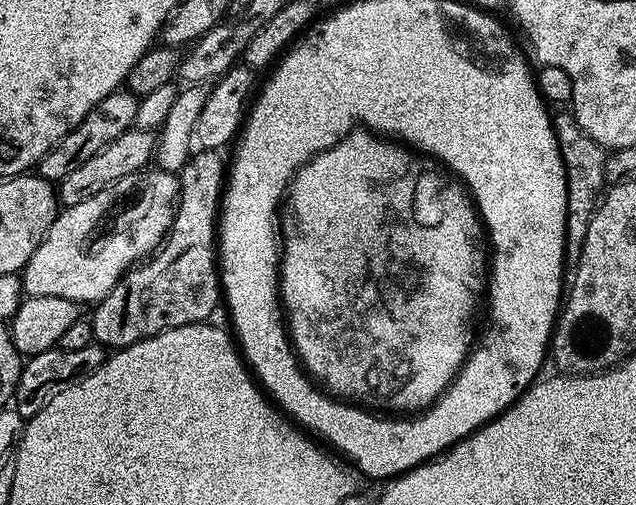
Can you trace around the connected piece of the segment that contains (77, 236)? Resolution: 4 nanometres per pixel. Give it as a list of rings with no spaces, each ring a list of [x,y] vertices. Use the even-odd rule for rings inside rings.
[[[145,170],[130,174],[126,178],[118,178],[118,182],[86,198],[86,202],[78,202],[78,206],[64,208],[42,238],[38,250],[34,250],[30,262],[26,262],[22,270],[23,291],[28,296],[66,298],[81,306],[92,306],[104,300],[110,290],[114,290],[116,283],[124,277],[125,272],[137,263],[136,256],[132,253],[132,228],[136,232],[145,232],[148,236],[163,237],[172,227],[177,200],[178,180],[173,173]]]

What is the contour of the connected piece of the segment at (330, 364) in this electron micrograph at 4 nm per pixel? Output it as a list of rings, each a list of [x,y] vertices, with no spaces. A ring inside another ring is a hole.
[[[353,130],[332,148],[313,156],[296,173],[286,196],[286,208],[287,204],[288,225],[282,228],[280,298],[286,317],[286,331],[309,377],[323,385],[333,397],[372,410],[393,408],[396,414],[412,414],[435,404],[459,374],[460,367],[474,348],[472,335],[476,332],[476,311],[479,308],[481,311],[489,287],[490,246],[482,236],[478,214],[474,214],[474,200],[466,190],[462,190],[459,179],[427,155],[417,154],[391,139],[381,138],[371,130]]]

